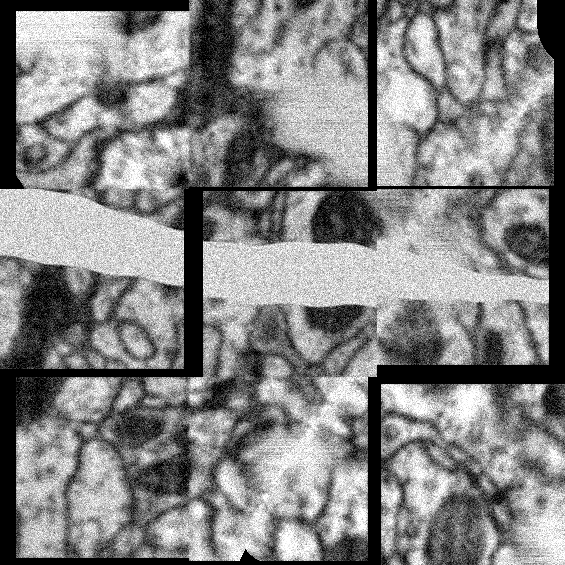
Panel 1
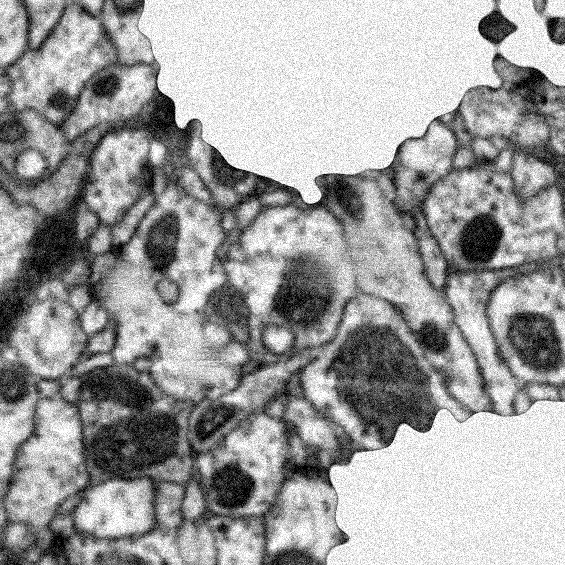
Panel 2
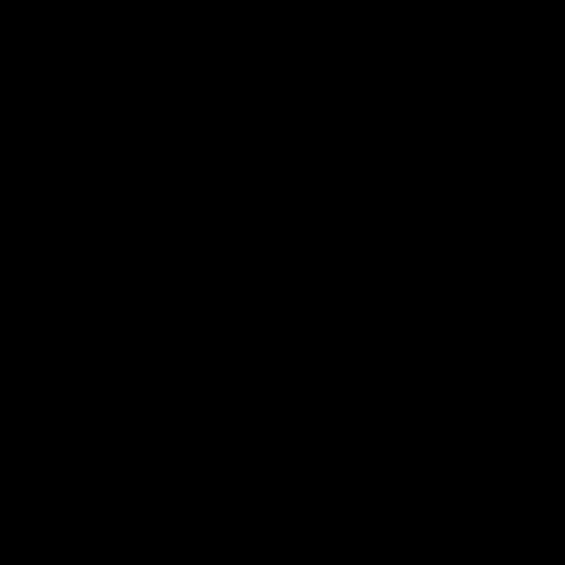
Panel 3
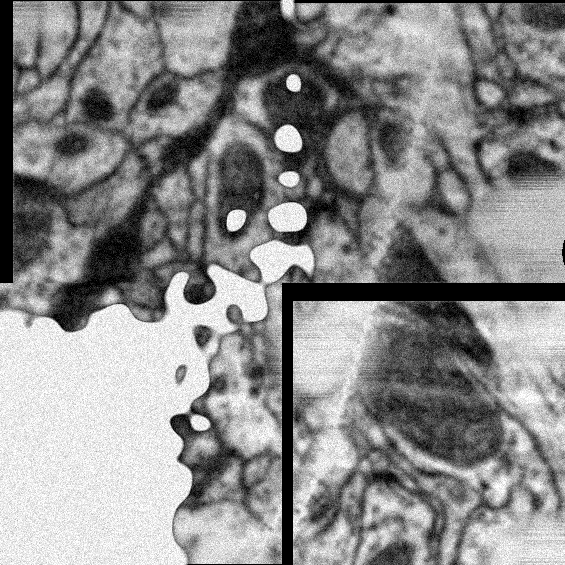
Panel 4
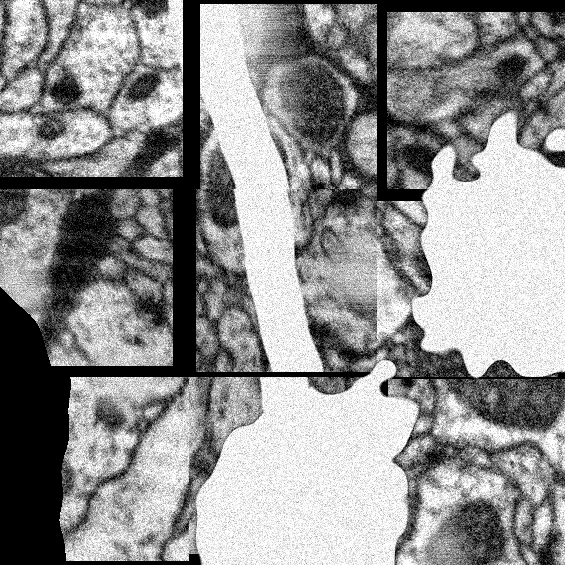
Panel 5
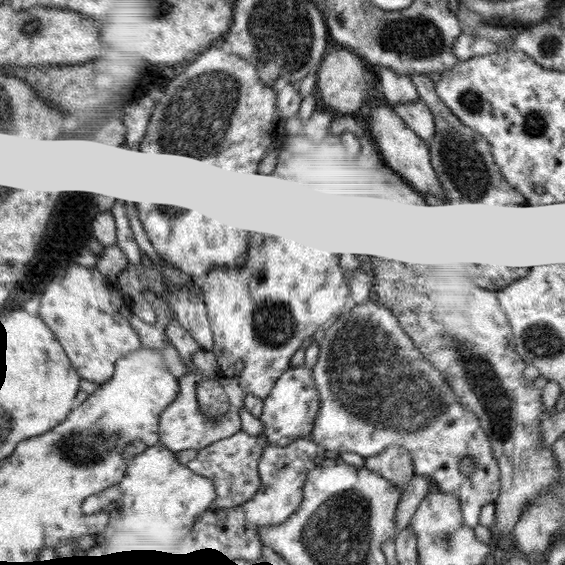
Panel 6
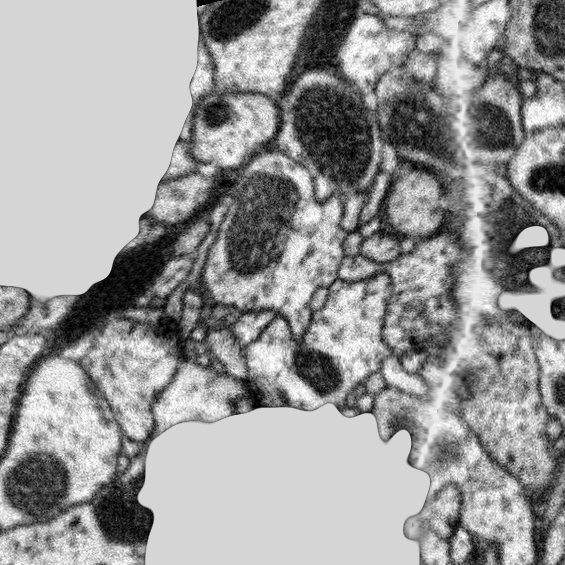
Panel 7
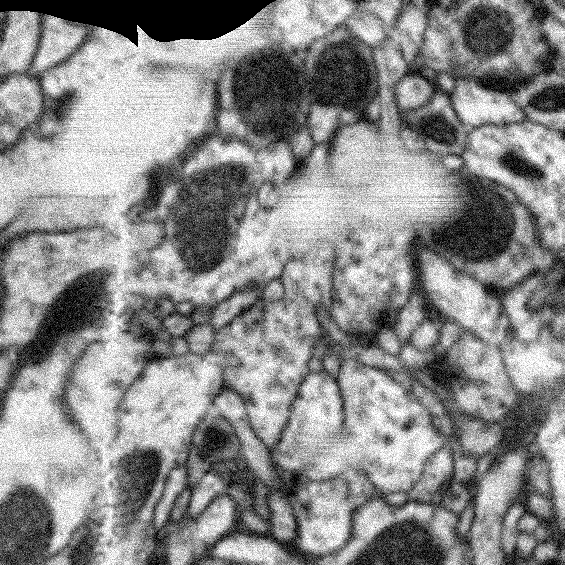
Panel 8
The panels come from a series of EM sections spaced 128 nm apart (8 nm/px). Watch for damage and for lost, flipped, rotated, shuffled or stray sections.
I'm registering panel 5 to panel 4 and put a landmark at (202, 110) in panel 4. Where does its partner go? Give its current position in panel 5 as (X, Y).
(177, 108)

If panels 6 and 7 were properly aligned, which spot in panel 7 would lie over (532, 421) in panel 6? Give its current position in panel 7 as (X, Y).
(563, 487)

